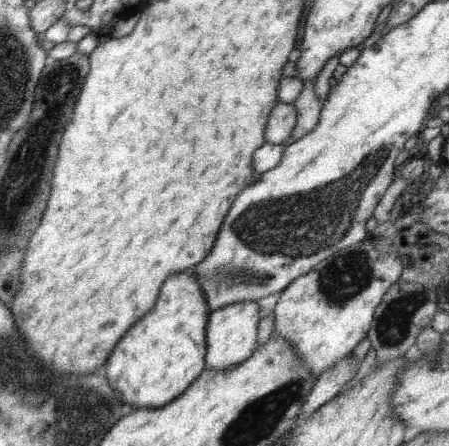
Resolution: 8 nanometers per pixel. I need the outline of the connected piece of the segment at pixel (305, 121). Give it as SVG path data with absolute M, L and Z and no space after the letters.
M309 80L303 83L300 94L293 101L294 109L296 109L296 127L292 128L287 141L282 141L282 146L291 145L294 141L304 137L306 133L311 132L312 128L316 126L319 118L321 100L316 97L314 93L314 80Z

